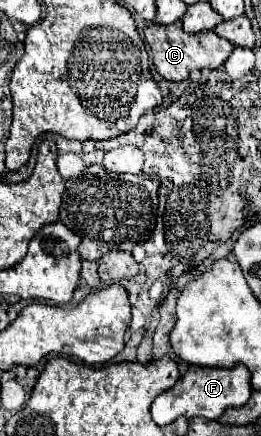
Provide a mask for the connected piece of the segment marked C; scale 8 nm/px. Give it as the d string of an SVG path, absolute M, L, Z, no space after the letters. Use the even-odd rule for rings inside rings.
M152 23L152 25L148 25L144 29L144 37L146 37L146 41L148 41L150 49L152 49L156 71L168 81L182 81L182 79L188 77L188 73L192 69L204 69L204 67L216 69L228 59L228 55L234 49L234 45L230 45L230 41L224 41L214 31L186 33L186 31L180 29L180 23L174 23L172 27ZM168 29L174 29L174 35L170 35Z

